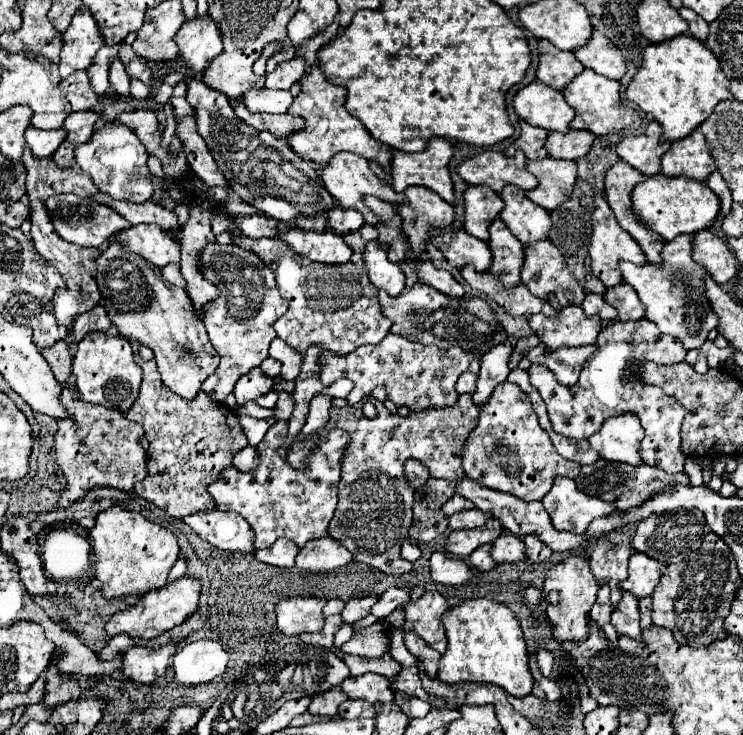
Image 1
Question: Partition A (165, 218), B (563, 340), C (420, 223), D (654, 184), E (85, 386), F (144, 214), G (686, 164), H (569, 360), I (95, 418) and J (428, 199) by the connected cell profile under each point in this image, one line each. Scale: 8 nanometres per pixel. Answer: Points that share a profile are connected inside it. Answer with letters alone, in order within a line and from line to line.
A F
B
C J
D
E
G
H
I

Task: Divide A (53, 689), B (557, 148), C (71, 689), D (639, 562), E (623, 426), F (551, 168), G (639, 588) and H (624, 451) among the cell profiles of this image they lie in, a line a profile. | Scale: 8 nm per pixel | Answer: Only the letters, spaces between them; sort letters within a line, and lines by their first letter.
A C
B
D G
E H
F

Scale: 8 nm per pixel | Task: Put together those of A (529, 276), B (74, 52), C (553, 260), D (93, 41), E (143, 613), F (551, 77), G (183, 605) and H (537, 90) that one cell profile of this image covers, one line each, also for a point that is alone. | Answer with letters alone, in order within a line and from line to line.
A C
B D
E G
F
H

